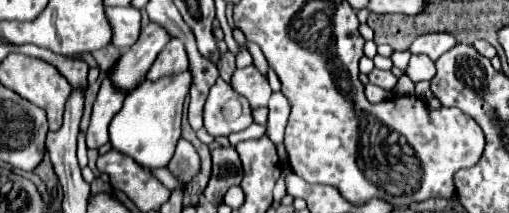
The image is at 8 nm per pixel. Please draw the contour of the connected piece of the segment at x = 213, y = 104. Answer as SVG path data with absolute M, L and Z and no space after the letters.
M217 78L213 84L207 104L205 104L205 128L217 136L229 136L231 132L245 130L253 124L253 114L249 102L237 94L229 82Z

